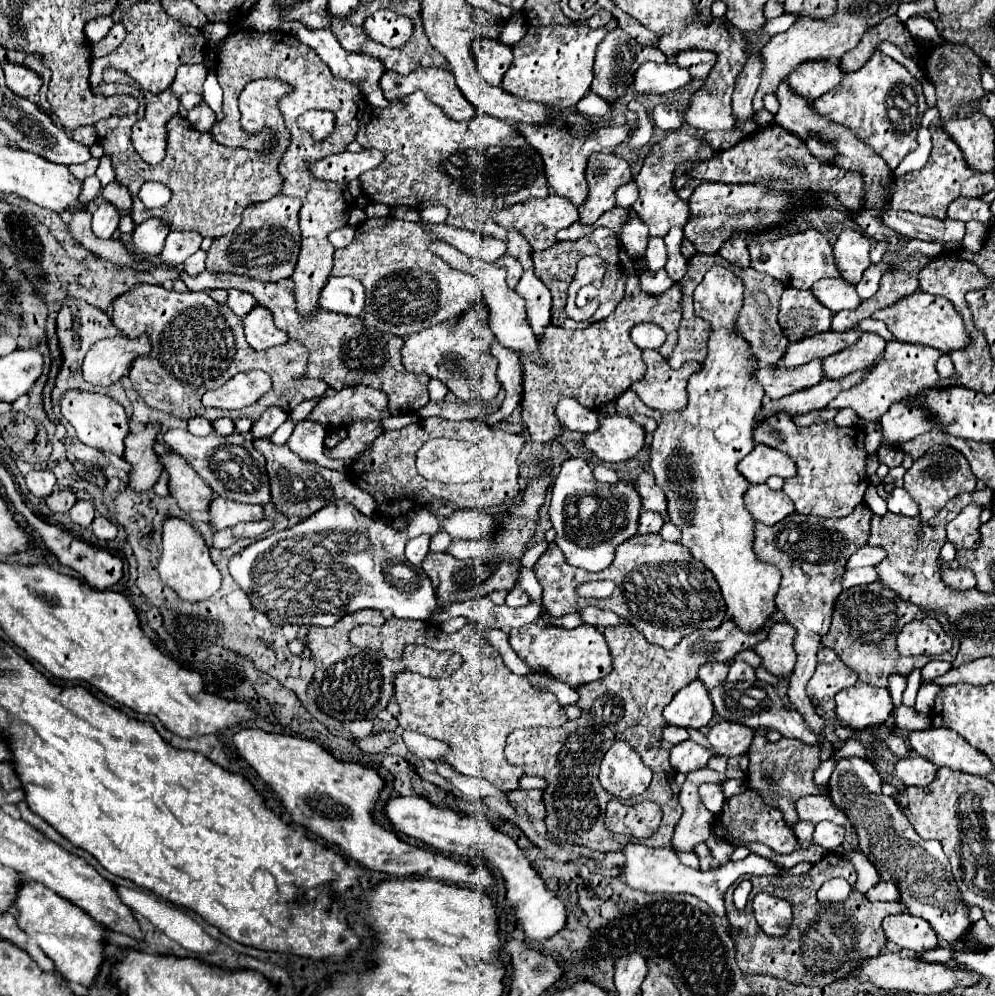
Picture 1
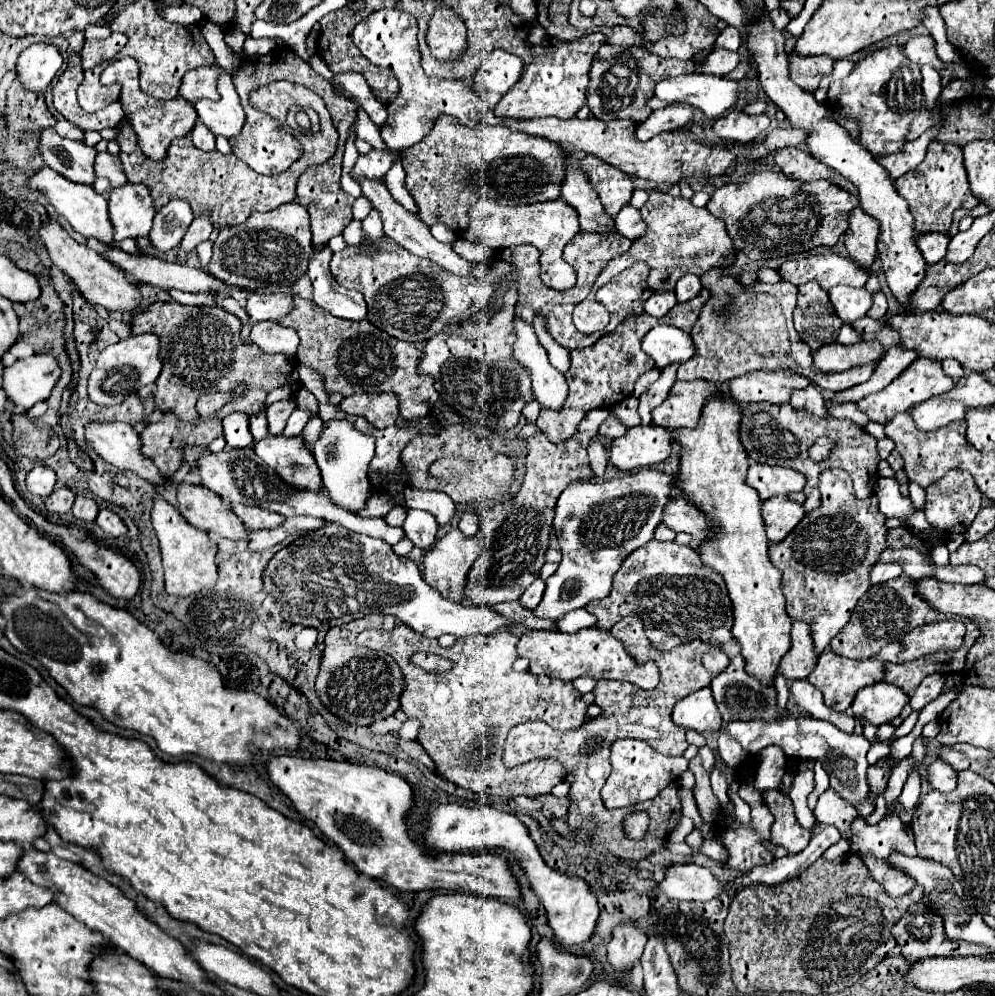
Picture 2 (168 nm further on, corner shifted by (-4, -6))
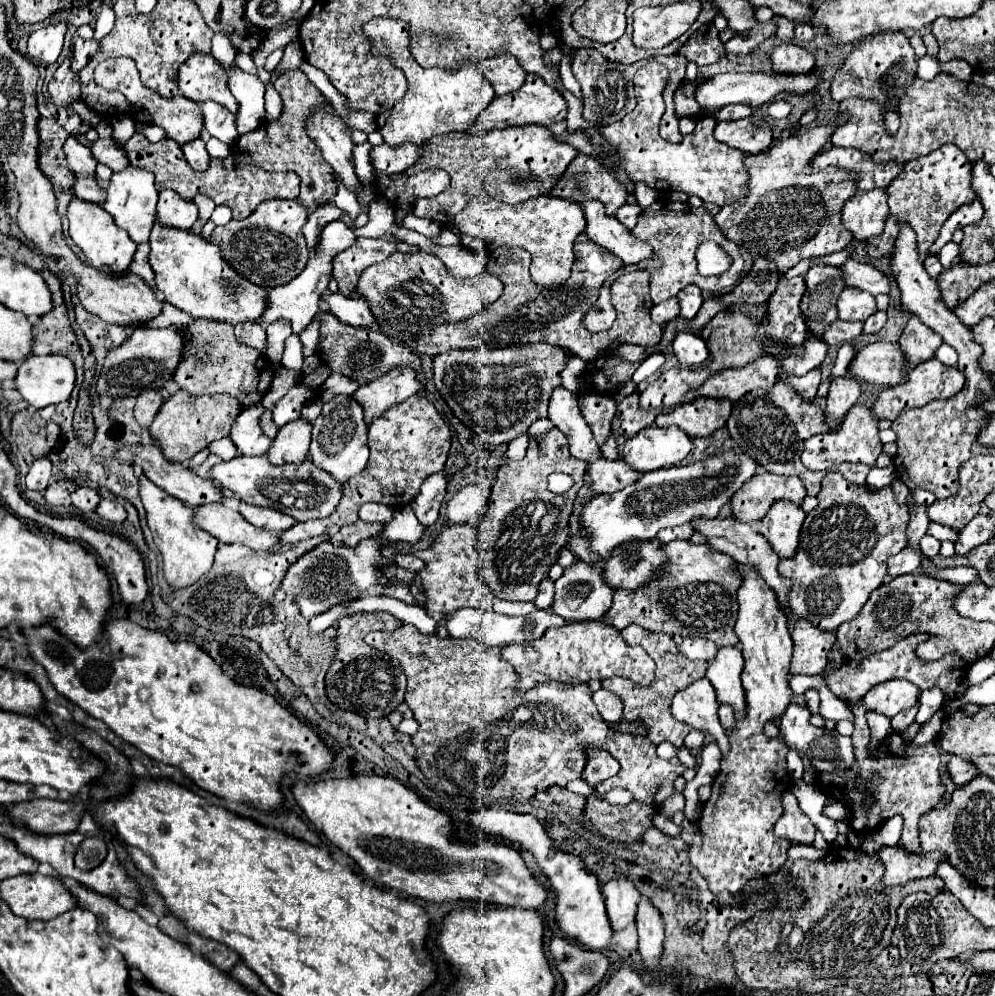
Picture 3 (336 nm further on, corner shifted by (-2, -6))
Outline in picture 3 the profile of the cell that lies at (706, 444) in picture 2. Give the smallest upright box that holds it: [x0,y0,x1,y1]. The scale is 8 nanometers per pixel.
[689,564,793,908]

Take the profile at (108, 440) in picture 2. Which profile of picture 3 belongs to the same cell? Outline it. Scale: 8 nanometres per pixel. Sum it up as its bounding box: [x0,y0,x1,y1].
[117,446,223,508]

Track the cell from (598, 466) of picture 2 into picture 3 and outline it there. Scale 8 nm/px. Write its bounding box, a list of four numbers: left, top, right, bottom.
[579,394,615,444]

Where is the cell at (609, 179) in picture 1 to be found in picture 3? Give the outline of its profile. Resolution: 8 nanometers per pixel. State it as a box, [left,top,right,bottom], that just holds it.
[549,154,627,216]

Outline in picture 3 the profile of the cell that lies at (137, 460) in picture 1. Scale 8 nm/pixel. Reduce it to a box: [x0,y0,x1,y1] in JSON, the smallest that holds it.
[149,390,241,462]

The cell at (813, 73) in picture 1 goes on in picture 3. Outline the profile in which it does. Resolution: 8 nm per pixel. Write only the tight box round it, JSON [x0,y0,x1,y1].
[771,42,815,74]

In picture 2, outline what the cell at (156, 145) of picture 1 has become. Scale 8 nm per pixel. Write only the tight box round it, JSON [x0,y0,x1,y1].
[101,58,197,162]

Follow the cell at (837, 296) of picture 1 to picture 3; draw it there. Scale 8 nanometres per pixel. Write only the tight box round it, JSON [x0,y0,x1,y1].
[837,286,877,322]

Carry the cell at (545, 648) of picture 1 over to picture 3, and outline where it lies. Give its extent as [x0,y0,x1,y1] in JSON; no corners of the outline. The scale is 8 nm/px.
[501,620,655,690]

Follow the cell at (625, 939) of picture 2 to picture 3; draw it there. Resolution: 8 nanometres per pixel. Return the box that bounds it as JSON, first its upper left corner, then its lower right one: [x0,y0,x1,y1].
[603,876,641,930]

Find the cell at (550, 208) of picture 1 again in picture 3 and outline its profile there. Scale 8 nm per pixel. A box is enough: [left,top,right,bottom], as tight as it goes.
[453,196,585,286]

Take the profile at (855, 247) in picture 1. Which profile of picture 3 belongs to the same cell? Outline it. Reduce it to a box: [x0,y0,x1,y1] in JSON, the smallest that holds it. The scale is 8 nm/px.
[843,190,887,240]

